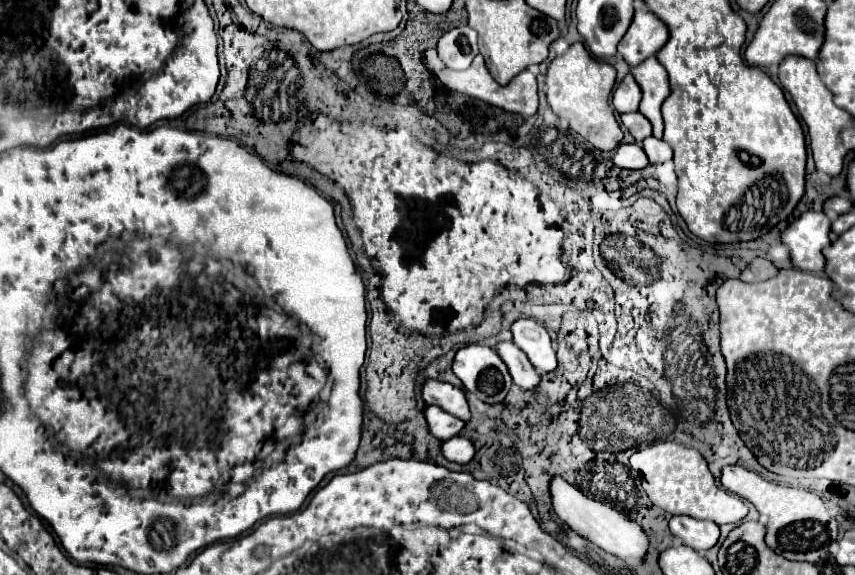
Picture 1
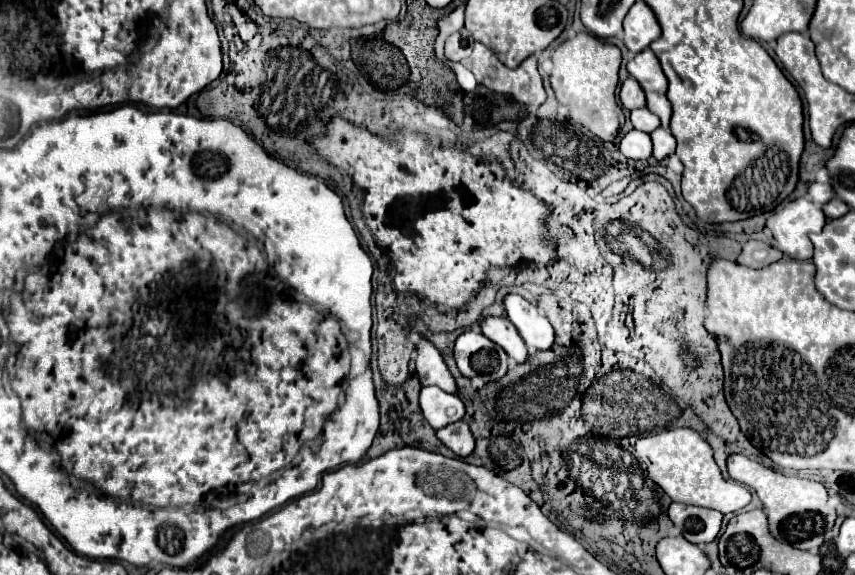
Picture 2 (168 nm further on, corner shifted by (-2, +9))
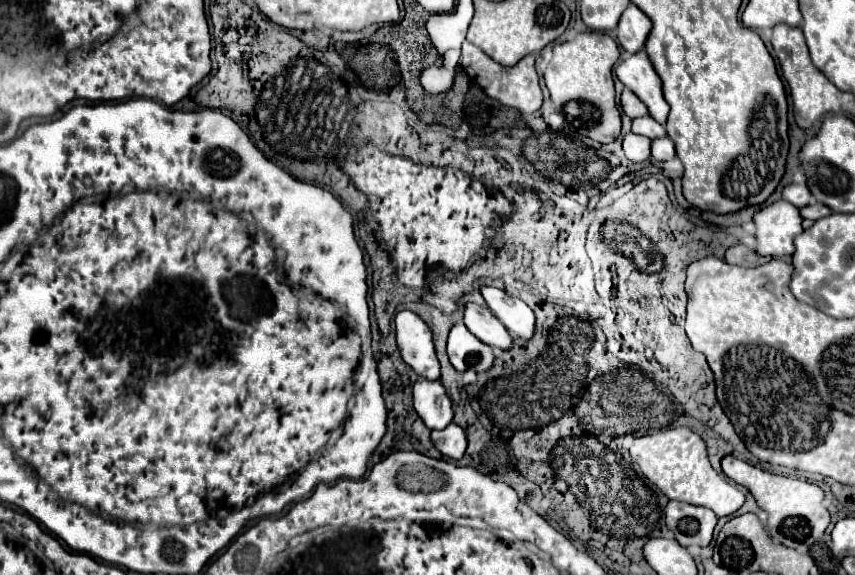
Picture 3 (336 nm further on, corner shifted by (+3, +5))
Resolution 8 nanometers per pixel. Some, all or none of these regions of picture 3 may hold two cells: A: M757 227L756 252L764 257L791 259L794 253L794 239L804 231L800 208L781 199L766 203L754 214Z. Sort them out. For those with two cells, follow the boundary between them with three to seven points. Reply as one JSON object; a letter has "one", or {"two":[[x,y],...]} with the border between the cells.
{"A":"one"}

